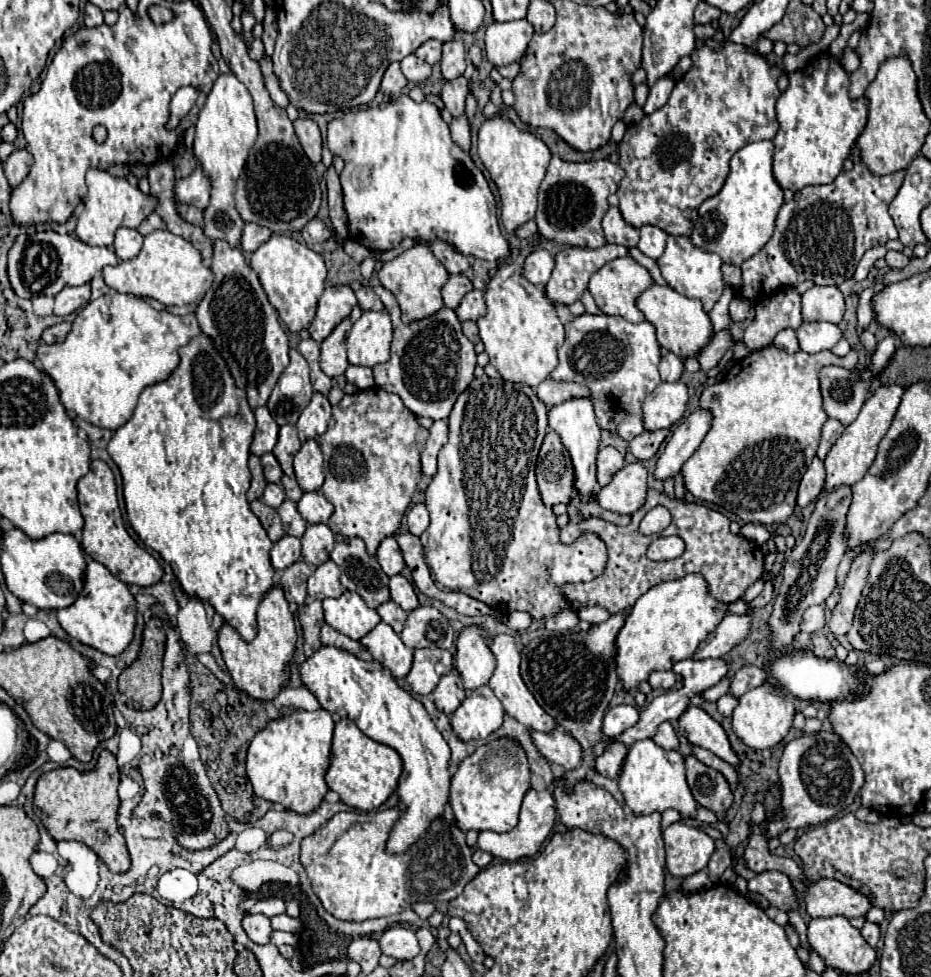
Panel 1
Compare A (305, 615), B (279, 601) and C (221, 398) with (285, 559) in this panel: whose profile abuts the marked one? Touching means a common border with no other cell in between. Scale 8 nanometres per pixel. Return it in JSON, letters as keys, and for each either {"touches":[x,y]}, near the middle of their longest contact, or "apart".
{"A":"apart","B":"apart","C":{"touches":[270,560]}}

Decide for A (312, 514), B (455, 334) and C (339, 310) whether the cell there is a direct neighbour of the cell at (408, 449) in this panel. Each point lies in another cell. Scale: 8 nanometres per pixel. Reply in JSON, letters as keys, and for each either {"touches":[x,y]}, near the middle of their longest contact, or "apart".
{"A":{"touches":[330,502]},"B":{"touches":[398,396]},"C":"apart"}

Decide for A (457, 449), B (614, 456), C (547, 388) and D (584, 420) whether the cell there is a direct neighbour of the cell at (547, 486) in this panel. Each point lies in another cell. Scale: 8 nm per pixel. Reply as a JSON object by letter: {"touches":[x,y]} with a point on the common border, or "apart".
{"A":{"touches":[535,473]},"B":"apart","C":"apart","D":{"touches":[568,454]}}

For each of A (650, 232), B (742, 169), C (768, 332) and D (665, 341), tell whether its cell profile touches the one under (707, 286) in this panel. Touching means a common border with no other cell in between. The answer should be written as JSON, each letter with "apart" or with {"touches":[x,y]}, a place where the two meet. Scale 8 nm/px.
{"A":{"touches":[663,248]},"B":{"touches":[704,249]},"C":"apart","D":{"touches":[689,297]}}

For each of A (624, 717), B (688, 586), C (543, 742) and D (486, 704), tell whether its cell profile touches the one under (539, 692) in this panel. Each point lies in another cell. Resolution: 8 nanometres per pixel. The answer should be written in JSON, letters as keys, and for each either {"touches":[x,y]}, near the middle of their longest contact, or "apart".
{"A":{"touches":[602,722]},"B":{"touches":[615,651]},"C":{"touches":[572,737]},"D":"apart"}

